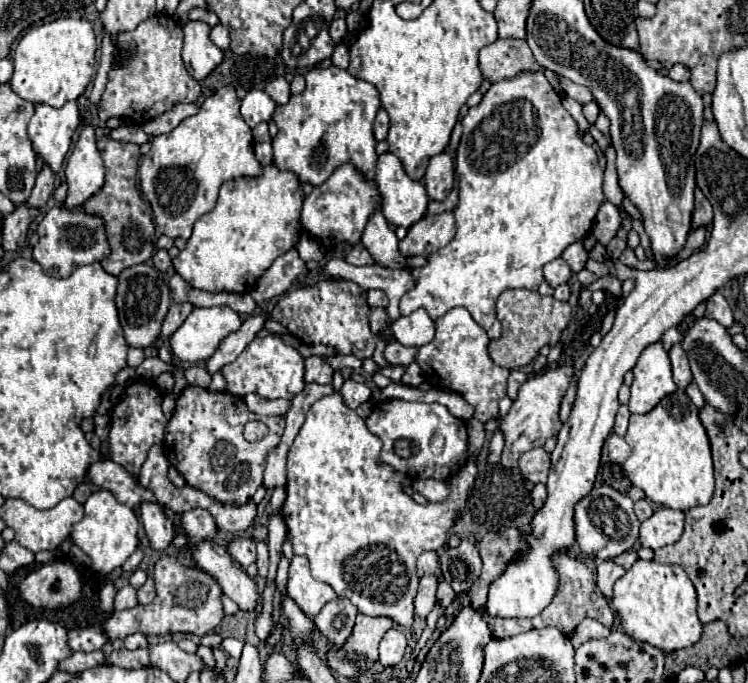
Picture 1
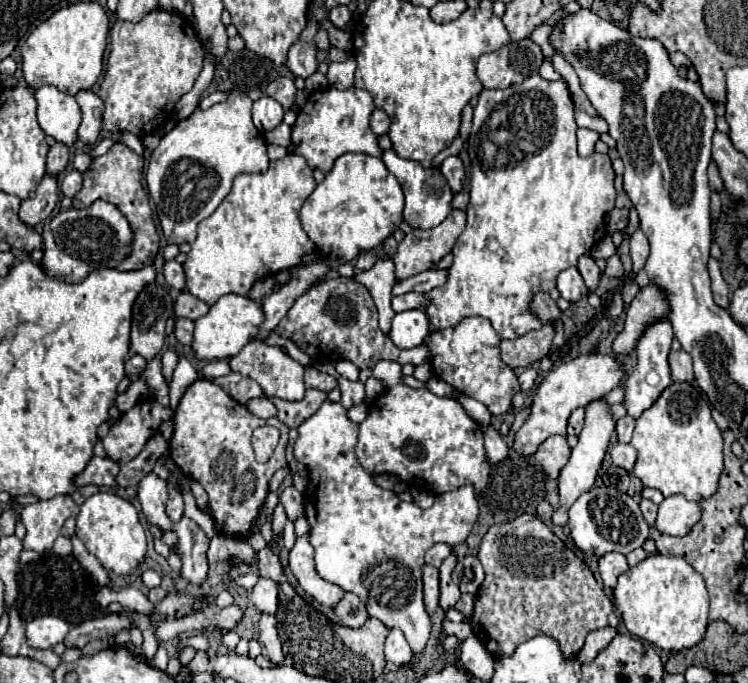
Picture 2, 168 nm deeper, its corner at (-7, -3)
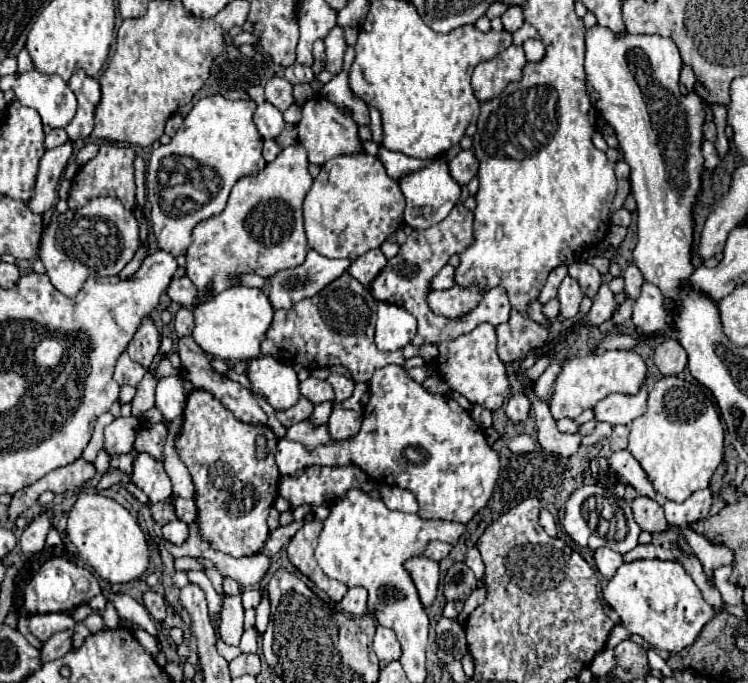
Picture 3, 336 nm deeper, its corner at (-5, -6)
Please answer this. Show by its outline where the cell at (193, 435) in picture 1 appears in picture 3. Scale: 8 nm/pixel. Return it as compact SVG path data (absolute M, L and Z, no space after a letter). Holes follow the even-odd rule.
M192 390L184 406L184 424L176 438L176 450L186 464L194 488L202 538L214 548L230 556L252 556L260 552L268 538L268 510L278 494L280 472L274 462L278 438L268 426L254 426L234 418L206 390ZM258 434L268 438L268 456L258 462L254 456L254 440Z

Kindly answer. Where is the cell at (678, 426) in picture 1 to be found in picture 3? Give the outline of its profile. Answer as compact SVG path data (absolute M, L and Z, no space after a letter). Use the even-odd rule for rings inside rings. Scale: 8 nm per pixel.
M678 376L660 378L650 390L648 412L630 424L627 449L644 468L648 482L654 486L654 490L666 496L668 500L684 502L696 490L708 488L710 478L716 466L722 462L722 454L724 454L724 430L714 406L714 398L698 382L686 382Z

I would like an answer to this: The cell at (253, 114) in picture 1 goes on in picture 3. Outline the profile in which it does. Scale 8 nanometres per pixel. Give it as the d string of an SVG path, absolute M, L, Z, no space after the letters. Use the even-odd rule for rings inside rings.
M264 102L254 112L254 124L262 138L276 138L280 134L280 130L284 128L282 112L276 106Z

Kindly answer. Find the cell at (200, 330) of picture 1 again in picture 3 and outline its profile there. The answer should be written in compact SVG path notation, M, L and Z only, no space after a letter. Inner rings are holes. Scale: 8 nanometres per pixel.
M234 286L220 292L214 300L194 308L194 340L210 356L220 360L248 360L260 356L260 344L266 340L266 330L272 324L274 308L258 288Z

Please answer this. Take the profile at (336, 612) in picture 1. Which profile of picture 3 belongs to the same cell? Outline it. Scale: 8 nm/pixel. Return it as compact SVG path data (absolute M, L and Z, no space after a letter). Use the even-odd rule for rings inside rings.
M350 588L346 592L346 596L340 600L340 608L342 612L346 614L352 614L352 616L364 616L366 614L366 590L364 588Z

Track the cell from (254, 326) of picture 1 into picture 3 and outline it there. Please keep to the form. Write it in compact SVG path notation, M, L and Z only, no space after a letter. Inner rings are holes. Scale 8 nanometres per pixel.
M310 250L306 262L296 268L280 270L270 278L270 304L274 310L290 308L292 304L318 294L332 280L342 276L350 260L332 260Z

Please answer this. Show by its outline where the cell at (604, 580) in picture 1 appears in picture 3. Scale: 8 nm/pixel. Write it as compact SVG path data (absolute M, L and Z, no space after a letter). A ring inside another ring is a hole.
M598 548L594 552L594 560L596 560L596 568L604 580L610 580L616 574L616 570L620 568L620 564L624 564L622 554L612 552L610 548Z

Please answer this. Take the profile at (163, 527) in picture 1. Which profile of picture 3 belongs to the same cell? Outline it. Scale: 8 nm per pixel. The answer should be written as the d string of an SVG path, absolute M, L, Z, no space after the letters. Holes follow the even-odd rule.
M140 454L134 462L132 482L148 496L150 504L160 504L172 496L172 484L164 466L156 462L150 454Z

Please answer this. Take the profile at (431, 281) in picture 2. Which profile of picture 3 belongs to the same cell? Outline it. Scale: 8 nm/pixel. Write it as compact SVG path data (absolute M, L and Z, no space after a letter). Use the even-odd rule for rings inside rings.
M446 264L430 282L432 290L446 290L454 286L454 268L450 264Z

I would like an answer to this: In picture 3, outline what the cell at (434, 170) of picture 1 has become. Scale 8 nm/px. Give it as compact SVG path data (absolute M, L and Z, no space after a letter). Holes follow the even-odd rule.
M462 150L454 160L450 160L448 170L450 170L450 176L460 186L466 186L478 172L478 162L476 162L472 150Z

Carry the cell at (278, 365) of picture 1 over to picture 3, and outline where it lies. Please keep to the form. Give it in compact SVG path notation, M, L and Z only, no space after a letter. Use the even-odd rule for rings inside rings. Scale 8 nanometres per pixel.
M274 356L250 358L246 364L246 376L252 390L264 396L274 410L292 408L300 400L298 376L292 366L280 364Z

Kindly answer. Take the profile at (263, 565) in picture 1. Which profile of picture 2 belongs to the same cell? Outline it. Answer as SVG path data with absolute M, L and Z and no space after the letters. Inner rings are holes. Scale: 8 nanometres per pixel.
M260 577L250 593L250 601L260 613L276 613L278 607L278 591L274 589L274 581Z

